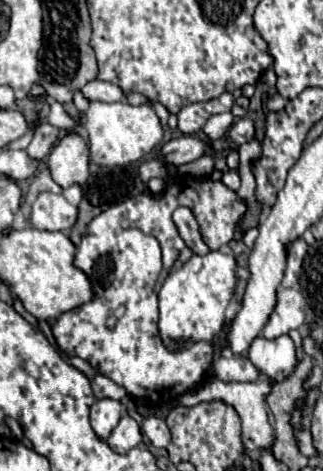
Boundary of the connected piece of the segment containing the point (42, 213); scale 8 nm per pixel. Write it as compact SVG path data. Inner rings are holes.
M39 193L31 209L31 225L45 231L69 231L75 219L77 207L55 193Z

